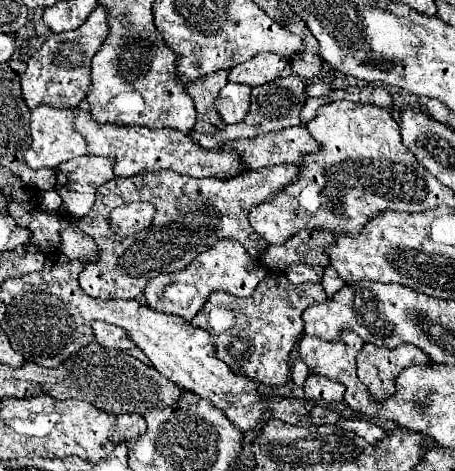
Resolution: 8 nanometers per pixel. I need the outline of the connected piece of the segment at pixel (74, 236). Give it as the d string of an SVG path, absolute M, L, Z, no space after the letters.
M72 222L66 230L60 232L62 238L62 246L60 250L72 258L72 260L84 260L90 262L96 256L96 248L94 248L94 240L90 240L88 234L84 234L76 222Z

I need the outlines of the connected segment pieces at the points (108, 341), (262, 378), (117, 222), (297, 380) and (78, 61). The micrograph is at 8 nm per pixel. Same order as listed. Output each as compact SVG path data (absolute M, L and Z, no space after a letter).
M94 322L92 330L94 330L94 340L104 348L116 348L116 350L134 348L134 342L126 336L126 332L122 332L120 328L114 328L112 324Z
M268 274L248 298L236 298L226 292L212 292L202 312L192 318L194 326L210 332L220 358L232 372L248 376L256 384L280 386L288 382L288 356L304 332L302 314L314 304L326 300L320 284L294 286L284 274Z
M132 202L112 210L108 224L110 224L110 230L118 236L132 236L144 230L146 226L150 226L152 218L154 218L154 208L150 208L150 204Z
M298 362L298 364L294 364L294 366L292 366L292 382L294 382L296 386L302 386L302 384L304 384L304 380L306 380L308 376L310 376L310 372L308 372L306 364Z
M98 6L88 20L72 30L72 32L62 32L62 34L52 34L40 50L30 54L26 60L26 72L20 76L20 86L22 86L22 98L30 110L50 104L52 108L76 108L90 86L90 60L100 48L102 40L106 38L108 26L106 26L106 12L102 6Z

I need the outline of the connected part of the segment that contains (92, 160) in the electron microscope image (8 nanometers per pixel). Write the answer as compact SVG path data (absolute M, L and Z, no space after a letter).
M78 156L72 158L68 162L62 162L56 168L56 192L62 198L62 206L64 210L74 218L82 218L86 216L86 212L90 212L94 198L96 198L96 190L106 182L114 178L114 160L112 158L100 158L100 156Z

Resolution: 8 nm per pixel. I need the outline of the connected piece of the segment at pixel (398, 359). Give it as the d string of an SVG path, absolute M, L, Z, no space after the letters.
M364 344L356 358L358 378L378 400L386 400L386 396L394 392L394 378L402 368L428 362L430 358L410 344L400 344L392 350L376 344Z

